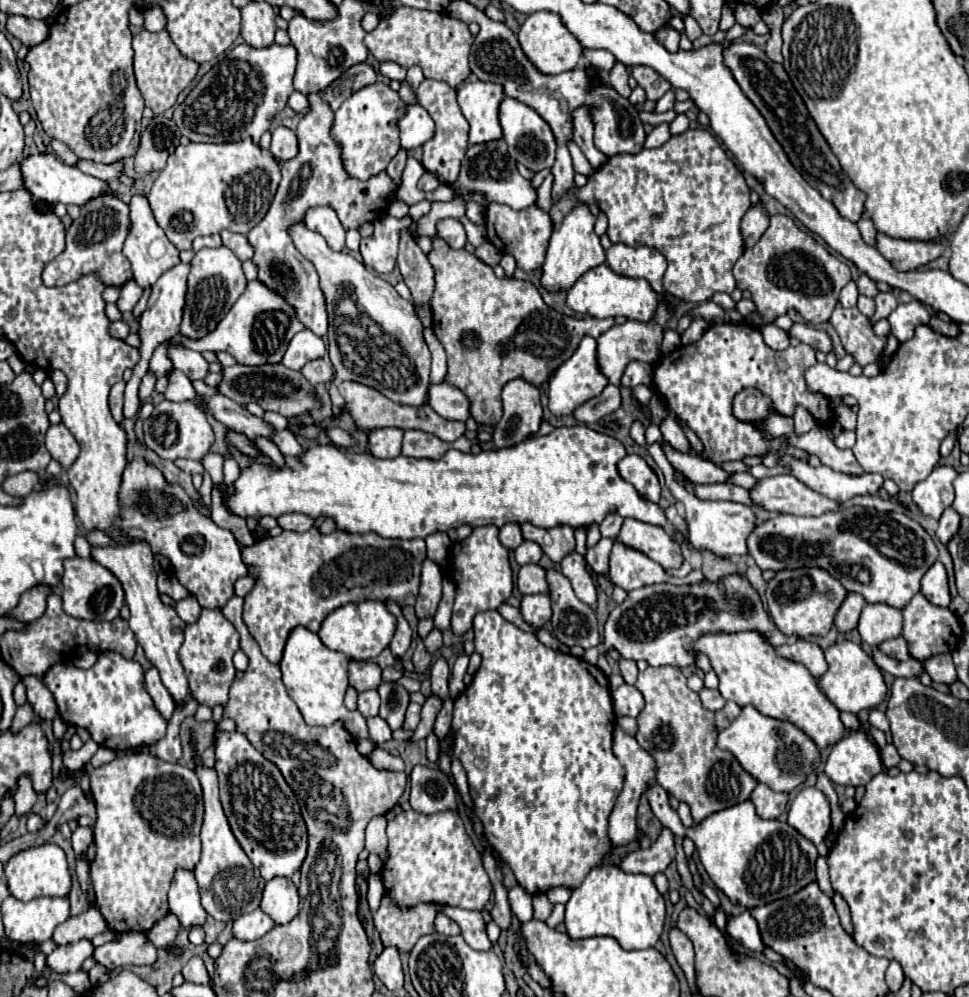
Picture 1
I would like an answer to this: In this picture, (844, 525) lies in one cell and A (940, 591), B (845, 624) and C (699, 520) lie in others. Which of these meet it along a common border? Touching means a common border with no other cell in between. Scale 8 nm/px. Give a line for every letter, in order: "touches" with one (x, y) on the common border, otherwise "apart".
A: touches (924, 574)
B: touches (860, 594)
C: touches (746, 539)

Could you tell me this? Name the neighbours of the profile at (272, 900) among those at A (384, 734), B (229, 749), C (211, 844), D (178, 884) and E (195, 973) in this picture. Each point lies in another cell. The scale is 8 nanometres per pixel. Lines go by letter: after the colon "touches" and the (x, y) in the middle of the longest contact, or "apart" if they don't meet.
A: apart
B: touches (278, 876)
C: touches (261, 894)
D: apart
E: apart

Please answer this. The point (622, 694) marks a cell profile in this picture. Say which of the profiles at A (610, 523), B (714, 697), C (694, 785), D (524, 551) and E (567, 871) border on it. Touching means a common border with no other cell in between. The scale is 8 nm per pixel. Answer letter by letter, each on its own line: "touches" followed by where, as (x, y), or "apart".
A: apart
B: apart
C: touches (643, 699)
D: apart
E: touches (612, 703)

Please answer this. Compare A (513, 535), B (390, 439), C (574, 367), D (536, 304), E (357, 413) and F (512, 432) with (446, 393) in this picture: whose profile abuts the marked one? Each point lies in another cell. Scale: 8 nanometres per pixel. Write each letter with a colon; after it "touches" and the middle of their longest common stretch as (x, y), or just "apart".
A: apart
B: apart
C: apart
D: touches (464, 394)
E: touches (442, 416)
F: apart

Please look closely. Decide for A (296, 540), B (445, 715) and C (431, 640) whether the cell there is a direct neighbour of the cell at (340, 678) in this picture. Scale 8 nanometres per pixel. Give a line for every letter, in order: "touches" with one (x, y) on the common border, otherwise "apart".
A: touches (289, 636)
B: apart
C: apart

